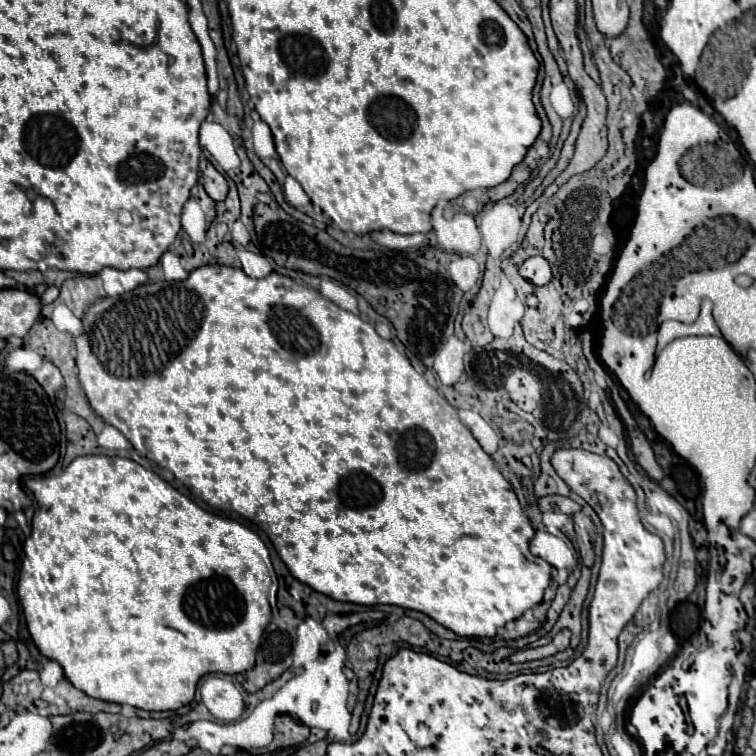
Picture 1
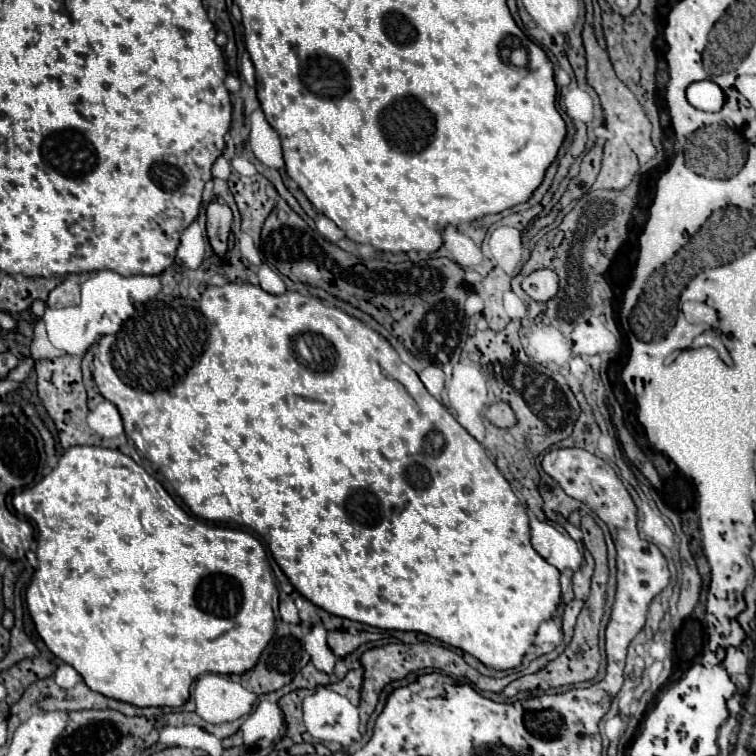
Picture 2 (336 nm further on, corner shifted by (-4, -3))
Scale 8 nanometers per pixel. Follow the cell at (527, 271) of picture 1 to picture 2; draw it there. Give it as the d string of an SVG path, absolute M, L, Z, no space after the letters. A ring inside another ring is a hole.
M537 269L523 279L523 291L535 301L547 301L557 293L557 273L551 269Z

